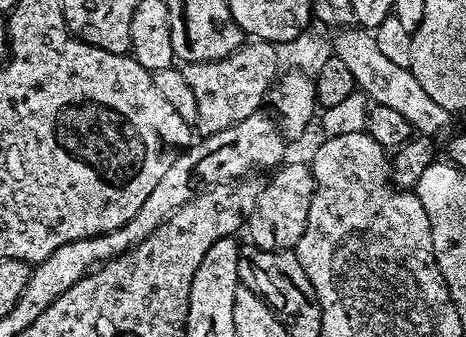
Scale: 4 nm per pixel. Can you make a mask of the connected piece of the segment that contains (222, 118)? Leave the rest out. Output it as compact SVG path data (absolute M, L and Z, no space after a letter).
M249 38L239 46L239 50L227 54L227 58L184 65L187 83L191 85L195 102L199 106L196 131L211 136L221 130L227 130L229 126L235 126L237 122L243 122L243 118L251 118L251 114L262 111L269 90L279 76L277 63L280 62L281 56L277 52L280 52L278 45Z

